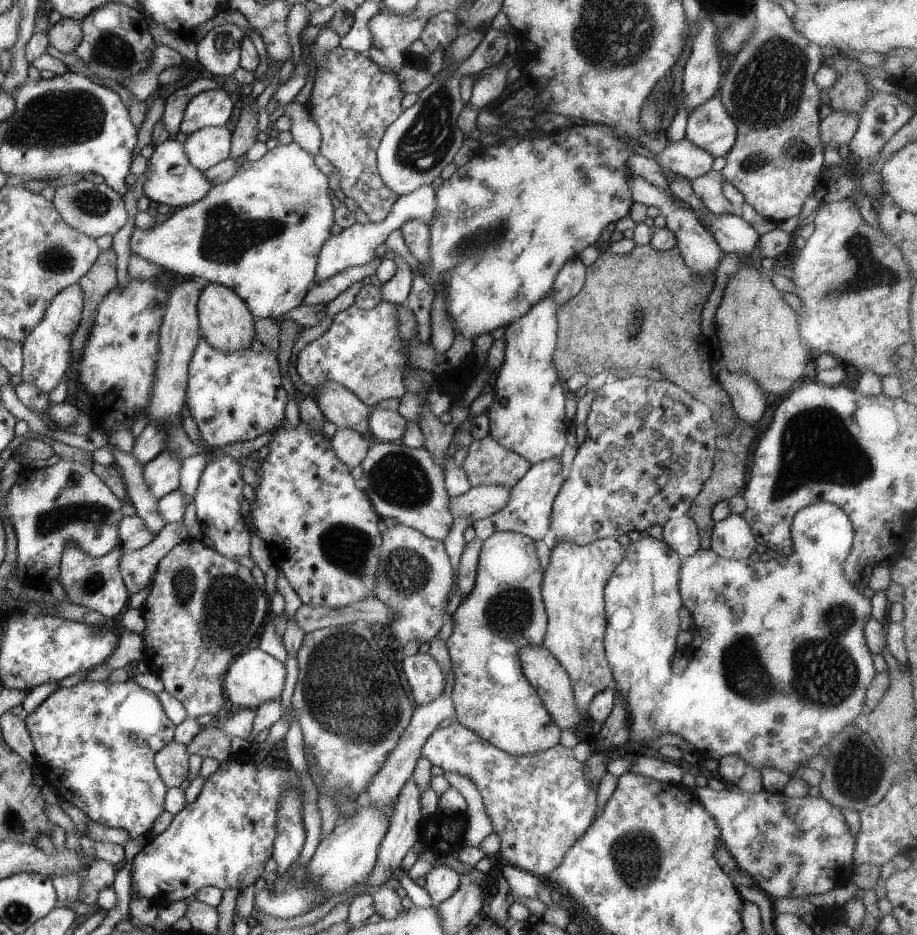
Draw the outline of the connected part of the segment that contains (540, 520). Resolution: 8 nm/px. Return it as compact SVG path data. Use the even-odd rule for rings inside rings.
M557 457L546 458L536 462L529 470L510 488L509 500L495 514L482 519L475 519L470 526L473 527L475 537L484 541L490 534L497 531L511 531L528 536L533 542L543 538L550 523L552 502L565 480L567 469L561 465Z

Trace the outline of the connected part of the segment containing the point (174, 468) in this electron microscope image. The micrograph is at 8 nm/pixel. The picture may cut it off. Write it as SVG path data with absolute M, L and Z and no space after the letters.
M161 449L157 456L144 464L143 480L157 500L177 489L181 461L169 449Z

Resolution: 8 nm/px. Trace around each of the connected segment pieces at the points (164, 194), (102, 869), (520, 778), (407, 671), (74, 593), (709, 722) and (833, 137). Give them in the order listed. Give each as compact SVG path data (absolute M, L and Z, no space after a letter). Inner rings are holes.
M167 137L161 144L153 147L150 158L146 160L146 167L142 194L152 204L167 204L171 208L187 206L203 198L204 194L212 187L203 173L189 164L184 146L173 138Z
M95 859L89 863L87 874L82 878L82 887L78 894L78 900L85 904L94 904L96 902L97 892L110 887L116 875L114 865L101 859Z
M454 719L448 726L434 730L433 735L424 742L422 753L431 764L441 767L444 772L457 772L473 782L483 800L492 831L499 837L498 854L510 865L536 876L547 876L557 868L566 850L569 850L596 817L597 787L590 787L585 782L583 763L570 754L570 749L563 748L559 743L537 754L507 754Z
M427 653L402 658L401 670L417 706L430 703L442 693L444 679L441 670Z
M67 543L60 556L58 574L58 582L65 591L66 600L73 604L79 604L79 606L85 606L87 610L95 610L108 621L113 616L117 616L121 612L121 608L127 604L130 596L118 569L118 562L122 554L123 552L117 545L103 556L95 558L85 554L75 544Z
M813 503L812 505L807 505L806 507L800 508L792 518L792 523L790 524L790 535L792 540L793 552L786 557L779 557L777 559L769 559L766 562L761 561L751 561L750 559L724 559L718 554L715 554L713 550L709 549L697 549L693 554L690 554L688 557L682 557L678 572L678 589L680 594L680 599L682 600L682 605L687 608L693 618L693 623L691 624L690 630L693 632L692 640L689 643L689 660L687 660L686 670L683 670L683 673L679 675L671 675L671 678L660 688L660 693L654 697L656 702L655 714L650 719L652 727L661 735L672 736L676 734L680 736L685 742L688 742L688 745L692 748L692 752L695 751L695 754L698 756L699 760L702 759L715 759L719 760L722 756L725 755L737 755L740 756L749 766L753 769L761 769L765 767L775 768L781 772L786 773L787 775L793 774L794 771L799 768L799 766L804 766L804 764L819 752L819 748L823 745L827 745L828 742L844 727L849 723L853 723L853 720L857 716L861 715L862 704L865 698L865 693L867 692L867 687L871 682L871 679L874 677L875 668L873 667L873 661L871 661L871 653L867 648L866 640L864 637L863 627L864 624L871 618L871 605L869 604L869 599L865 598L845 577L842 573L842 564L844 558L847 556L849 549L852 545L853 538L853 527L847 515L838 507L829 503Z
M831 111L819 123L821 142L825 147L837 149L842 144L847 144L858 125L858 116L853 113Z

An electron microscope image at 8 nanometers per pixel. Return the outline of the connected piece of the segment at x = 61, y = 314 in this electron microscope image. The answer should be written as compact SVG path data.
M78 282L67 285L51 298L41 320L31 328L21 343L22 367L19 373L23 382L47 394L57 385L71 360L70 336L79 324L82 306L83 295Z

